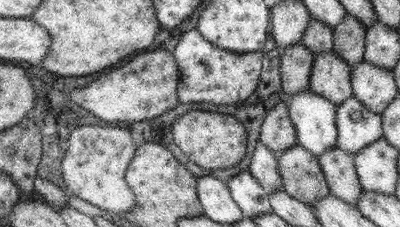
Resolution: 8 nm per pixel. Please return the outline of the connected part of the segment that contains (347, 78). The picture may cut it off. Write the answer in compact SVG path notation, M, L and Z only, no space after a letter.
M334 49L319 52L310 72L310 90L338 107L345 99L353 97L351 70Z

